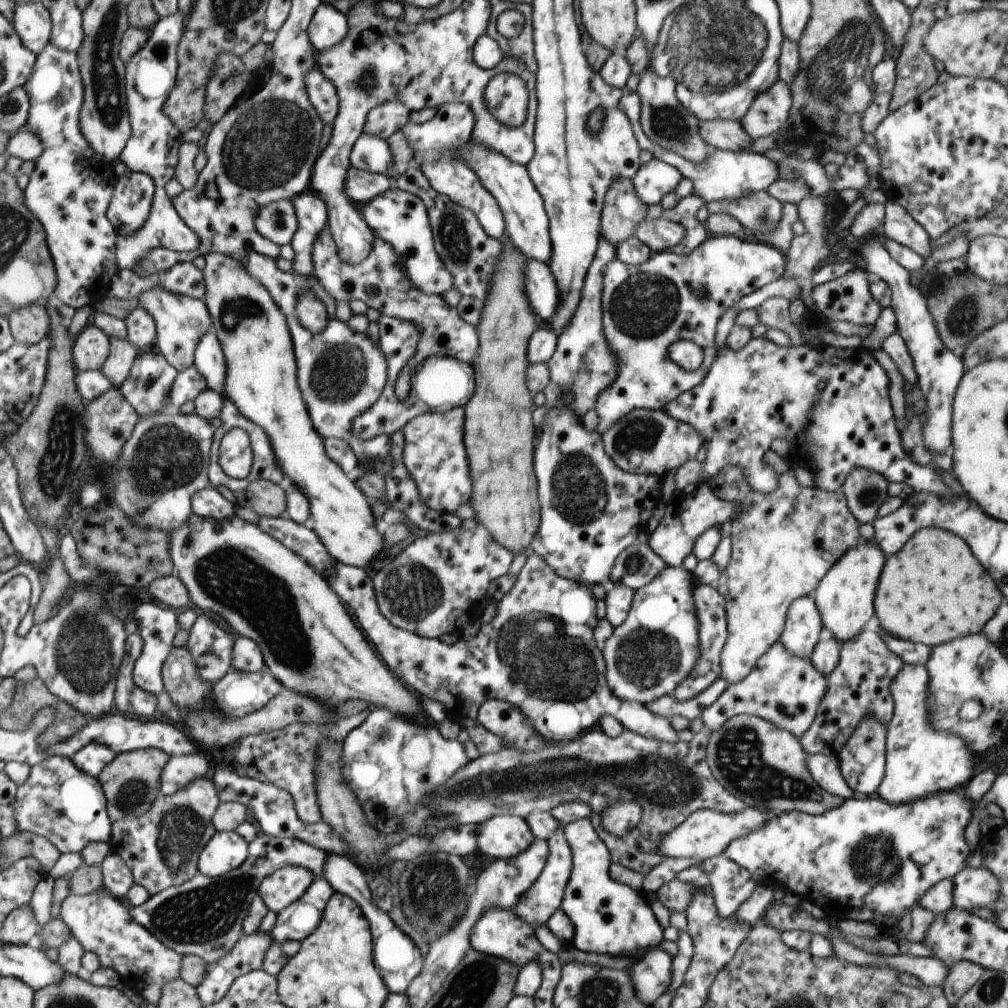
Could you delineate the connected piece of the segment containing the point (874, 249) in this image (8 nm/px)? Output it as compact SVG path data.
M875 238L861 246L861 252L857 252L859 258L863 258L865 268L869 270L871 278L887 282L891 290L891 310L897 318L897 334L901 334L903 342L907 344L907 350L911 354L915 372L917 372L917 386L923 392L925 398L925 410L923 410L923 446L931 456L949 454L951 450L951 420L953 420L953 398L955 390L959 386L959 380L967 372L963 366L961 354L949 352L935 328L935 322L927 308L927 298L919 288L911 286L911 274L905 270L889 252L885 250L881 238Z

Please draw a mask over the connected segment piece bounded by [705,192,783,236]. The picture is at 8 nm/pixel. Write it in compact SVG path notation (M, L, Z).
M755 192L747 200L739 200L739 202L721 200L721 202L705 204L709 216L711 214L733 216L749 236L759 236L775 230L781 220L781 208L783 204L773 196L769 196L767 192Z

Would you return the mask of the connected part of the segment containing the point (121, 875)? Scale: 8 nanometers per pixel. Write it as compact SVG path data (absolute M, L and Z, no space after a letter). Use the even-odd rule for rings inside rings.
M109 850L101 862L101 876L103 876L103 888L107 888L119 898L125 898L129 888L135 884L131 868L113 850Z

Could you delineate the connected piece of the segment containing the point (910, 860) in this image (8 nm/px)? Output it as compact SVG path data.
M941 792L941 794L935 794L935 796L927 796L923 800L915 800L911 804L899 804L899 806L897 804L889 804L889 802L881 800L879 796L869 796L865 800L853 800L853 798L849 798L841 806L825 810L819 816L801 814L801 812L783 812L779 816L771 816L755 832L749 832L743 838L731 840L731 844L727 844L727 848L725 848L723 854L729 860L733 860L735 864L739 864L741 868L745 868L751 874L751 878L755 880L757 886L765 884L765 886L771 886L771 888L781 888L781 890L785 890L785 894L795 894L795 896L799 896L805 902L813 902L813 904L817 904L825 912L825 916L835 918L837 922L841 922L841 920L871 922L877 914L895 914L895 916L901 916L907 908L911 910L931 886L935 886L941 880L951 880L955 874L959 874L965 868L965 858L971 852L969 852L969 848L967 848L967 844L963 840L963 828L967 826L969 818L971 818L973 806L975 804L971 804L969 800L965 800L961 792Z

